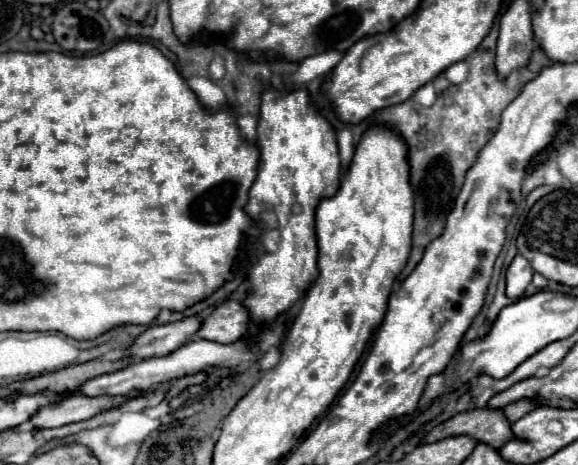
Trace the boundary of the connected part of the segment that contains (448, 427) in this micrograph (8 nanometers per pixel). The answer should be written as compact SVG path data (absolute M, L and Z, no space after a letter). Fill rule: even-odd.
M474 409L454 415L452 419L436 425L422 443L436 443L446 437L456 435L468 435L476 439L478 443L486 443L492 449L500 449L506 441L510 441L514 435L510 431L510 423L502 415L500 409Z

